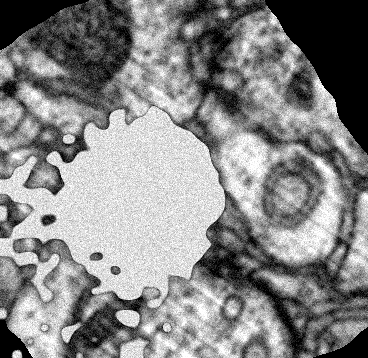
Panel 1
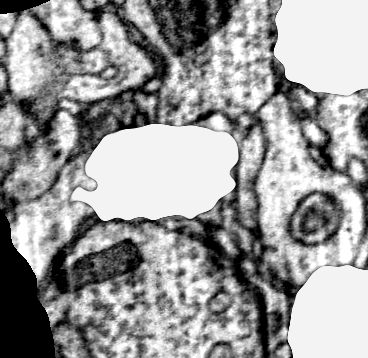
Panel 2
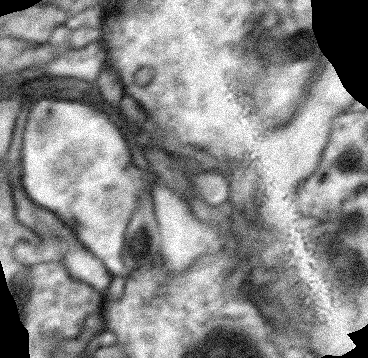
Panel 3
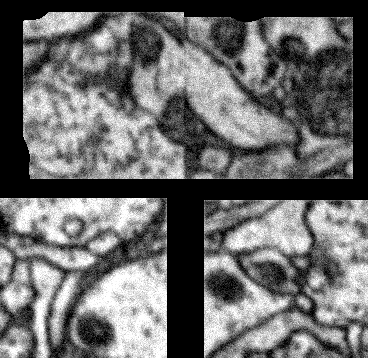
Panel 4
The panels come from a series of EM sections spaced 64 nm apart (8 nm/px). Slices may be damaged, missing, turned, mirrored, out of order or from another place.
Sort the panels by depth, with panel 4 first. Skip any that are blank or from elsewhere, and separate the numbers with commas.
4, 3, 2, 1

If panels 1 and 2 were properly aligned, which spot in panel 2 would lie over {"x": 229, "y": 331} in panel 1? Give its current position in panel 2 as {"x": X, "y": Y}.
{"x": 207, "y": 323}

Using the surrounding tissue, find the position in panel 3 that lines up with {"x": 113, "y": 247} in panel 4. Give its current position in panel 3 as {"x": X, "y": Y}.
{"x": 131, "y": 121}

